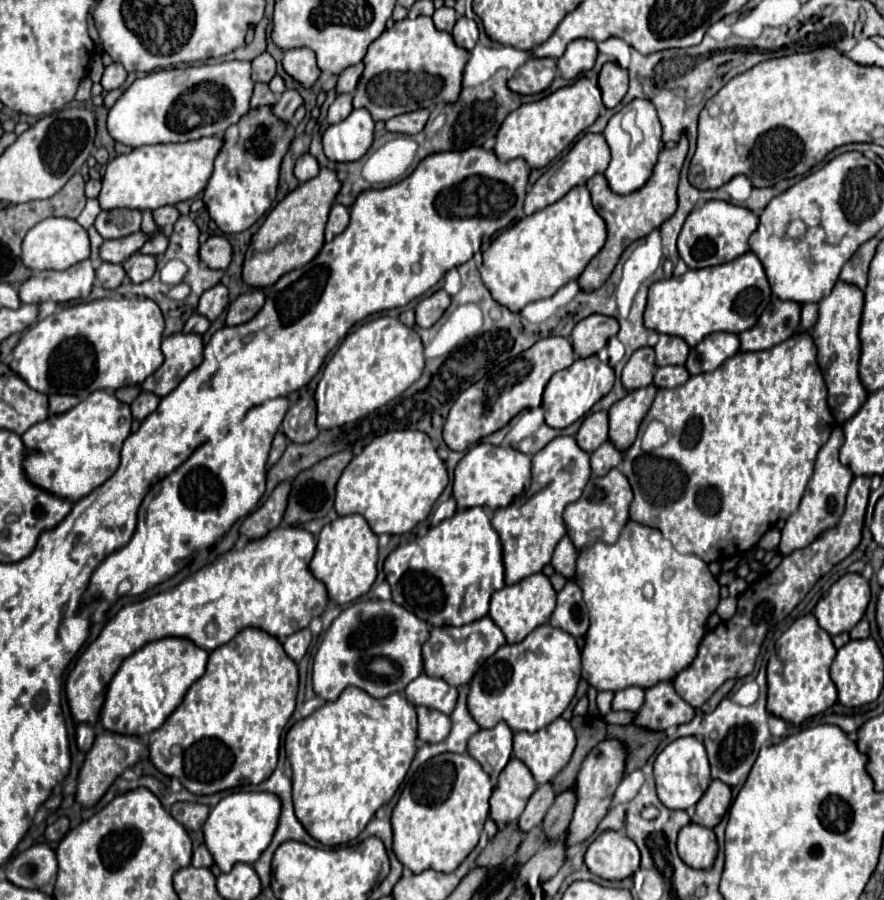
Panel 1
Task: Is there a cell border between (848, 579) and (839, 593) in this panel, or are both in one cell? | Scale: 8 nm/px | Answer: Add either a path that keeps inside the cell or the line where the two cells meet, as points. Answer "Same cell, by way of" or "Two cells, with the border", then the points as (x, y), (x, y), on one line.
Same cell, by way of (837, 588)

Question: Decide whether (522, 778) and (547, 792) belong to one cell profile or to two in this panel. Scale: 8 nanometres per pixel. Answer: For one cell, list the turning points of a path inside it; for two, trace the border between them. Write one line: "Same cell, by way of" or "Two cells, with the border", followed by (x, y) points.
Two cells, with the border (516, 823), (519, 821), (523, 810), (527, 807), (529, 798), (537, 791), (538, 785)

